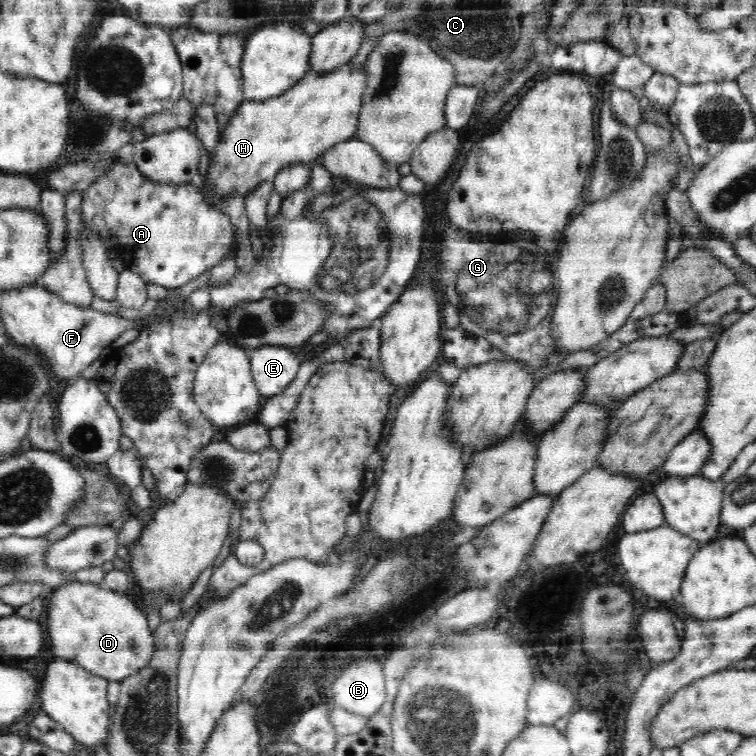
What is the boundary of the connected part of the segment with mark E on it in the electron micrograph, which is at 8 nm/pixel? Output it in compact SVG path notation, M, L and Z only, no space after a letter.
M264 345L249 353L257 392L267 400L280 394L294 380L301 365L290 347Z

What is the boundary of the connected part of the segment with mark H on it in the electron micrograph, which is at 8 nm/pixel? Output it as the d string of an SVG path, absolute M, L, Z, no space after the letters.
M350 61L342 69L326 77L318 77L318 74L310 71L292 89L267 101L244 101L238 110L232 114L226 132L222 138L222 146L215 147L216 162L210 168L210 184L222 192L222 198L232 194L234 190L242 196L248 196L254 188L258 188L262 181L274 180L284 168L292 168L296 164L314 164L320 161L324 154L332 150L332 146L350 141L356 137L357 123L361 108L362 96L366 88L365 68L358 68Z

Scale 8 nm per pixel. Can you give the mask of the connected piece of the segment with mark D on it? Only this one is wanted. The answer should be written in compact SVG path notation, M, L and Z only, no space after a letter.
M74 580L62 588L58 587L58 590L53 592L46 611L48 611L46 628L48 628L54 654L109 682L120 682L128 676L133 676L138 673L138 670L147 666L152 658L155 650L154 632L148 626L145 612L126 595L100 588L96 584L82 584L82 582Z

